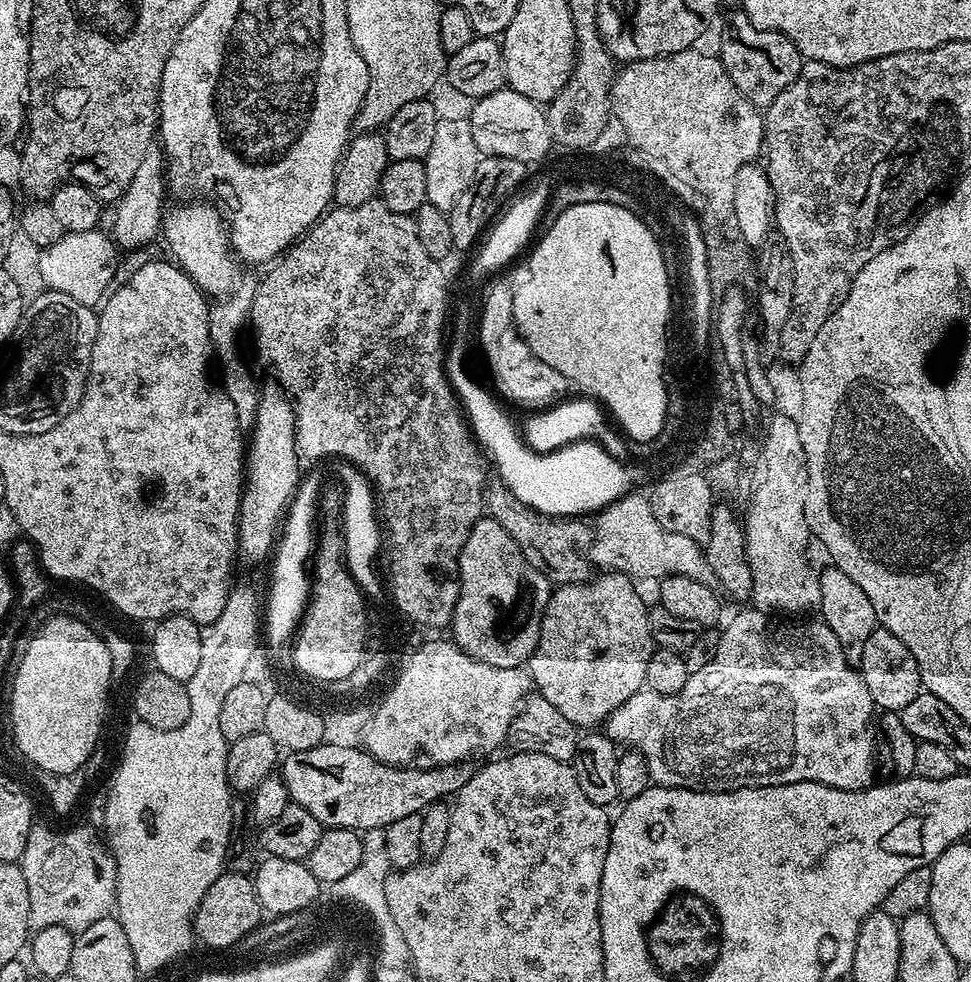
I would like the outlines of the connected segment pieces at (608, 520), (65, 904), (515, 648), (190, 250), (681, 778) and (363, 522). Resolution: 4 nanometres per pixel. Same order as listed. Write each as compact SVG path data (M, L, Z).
M629 494L622 496L607 508L595 513L596 533L592 536L592 545L586 548L586 555L597 569L610 572L621 572L632 577L633 581L653 580L659 582L665 576L685 576L694 578L694 582L702 582L702 586L717 587L714 570L710 562L706 562L704 549L694 538L686 538L683 534L674 534L666 530L654 518L654 510L650 506L647 495Z
M34 826L28 835L26 850L19 861L22 874L26 878L26 890L30 894L30 921L36 928L45 928L46 926L62 926L68 928L73 934L81 932L90 922L98 922L98 918L109 915L116 906L116 859L113 858L111 851L106 847L105 841L100 840L88 828L72 828L69 832L51 832L48 828Z
M481 518L478 522L474 522L460 551L458 570L460 593L450 625L451 639L462 651L470 654L478 662L503 668L519 668L527 665L540 637L542 614L548 605L549 596L554 591L553 585L528 561L526 554L522 554L512 534L491 518Z
M208 202L196 203L200 204L167 207L161 220L161 235L168 244L171 252L169 255L173 261L191 277L205 295L222 298L234 290L232 288L236 282L235 259L229 248L227 229L223 215L215 205Z
M759 610L740 612L728 625L723 625L716 653L702 666L702 670L689 672L688 681L678 694L667 696L657 692L641 690L636 692L606 721L606 735L611 739L640 752L646 758L648 775L653 785L661 788L689 788L699 792L729 792L743 788L765 788L779 784L794 782L818 782L838 790L862 790L873 787L876 777L876 744L878 748L878 709L870 698L870 690L866 690L866 682L859 671L849 662L838 638L834 638L834 630L826 626L823 619L812 618L809 624L787 624L787 619L773 618L769 613Z
M337 461L334 472L340 478L344 488L344 498L341 497L341 535L344 538L344 561L348 572L355 578L367 599L378 597L384 592L383 581L380 580L372 566L374 556L382 546L382 532L379 523L374 520L376 515L376 496L367 476L355 465L347 461Z

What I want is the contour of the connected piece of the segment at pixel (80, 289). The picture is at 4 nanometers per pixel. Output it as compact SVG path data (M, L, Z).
M104 230L69 232L63 235L40 253L45 289L66 294L74 298L74 302L89 306L99 305L109 291L108 283L116 272L116 252L118 253L116 241Z

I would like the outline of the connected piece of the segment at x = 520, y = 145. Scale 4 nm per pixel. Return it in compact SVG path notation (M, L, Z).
M507 86L475 101L469 118L474 144L483 156L508 157L515 160L529 156L533 162L543 161L548 148L549 130L538 114L536 104Z

